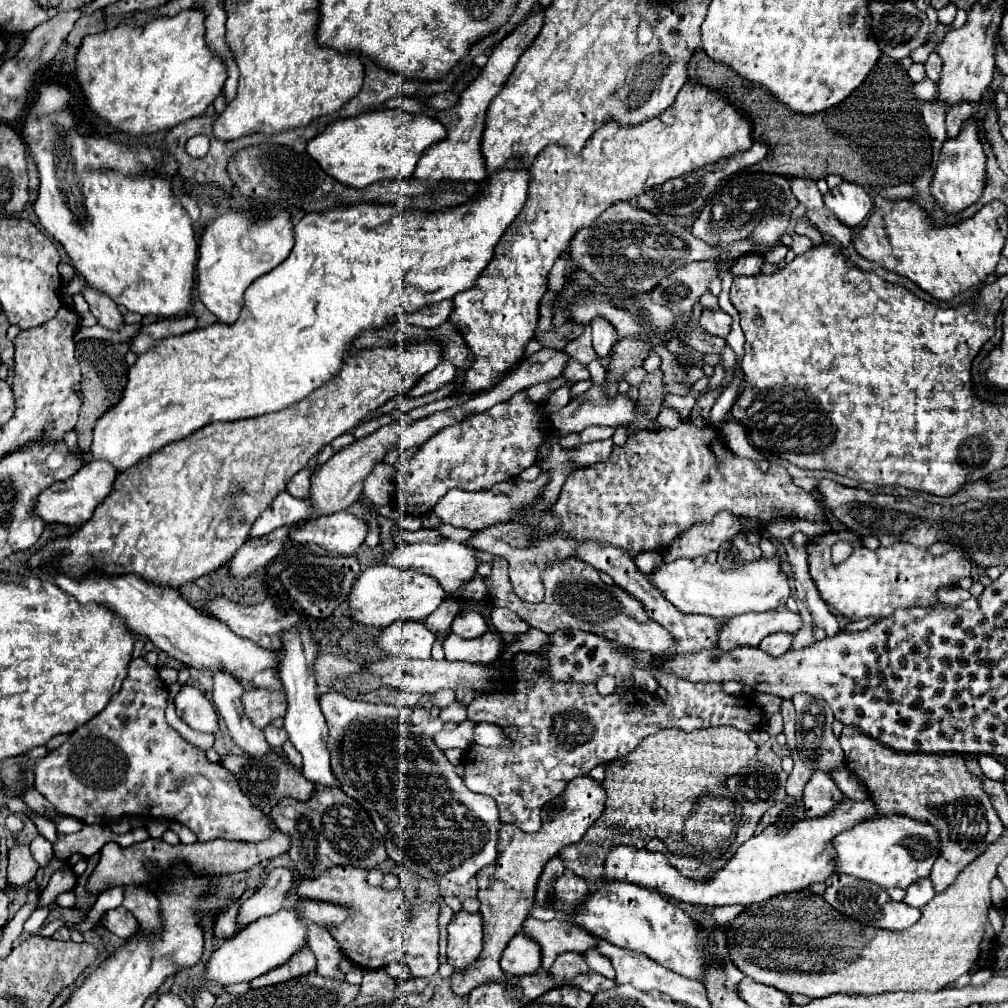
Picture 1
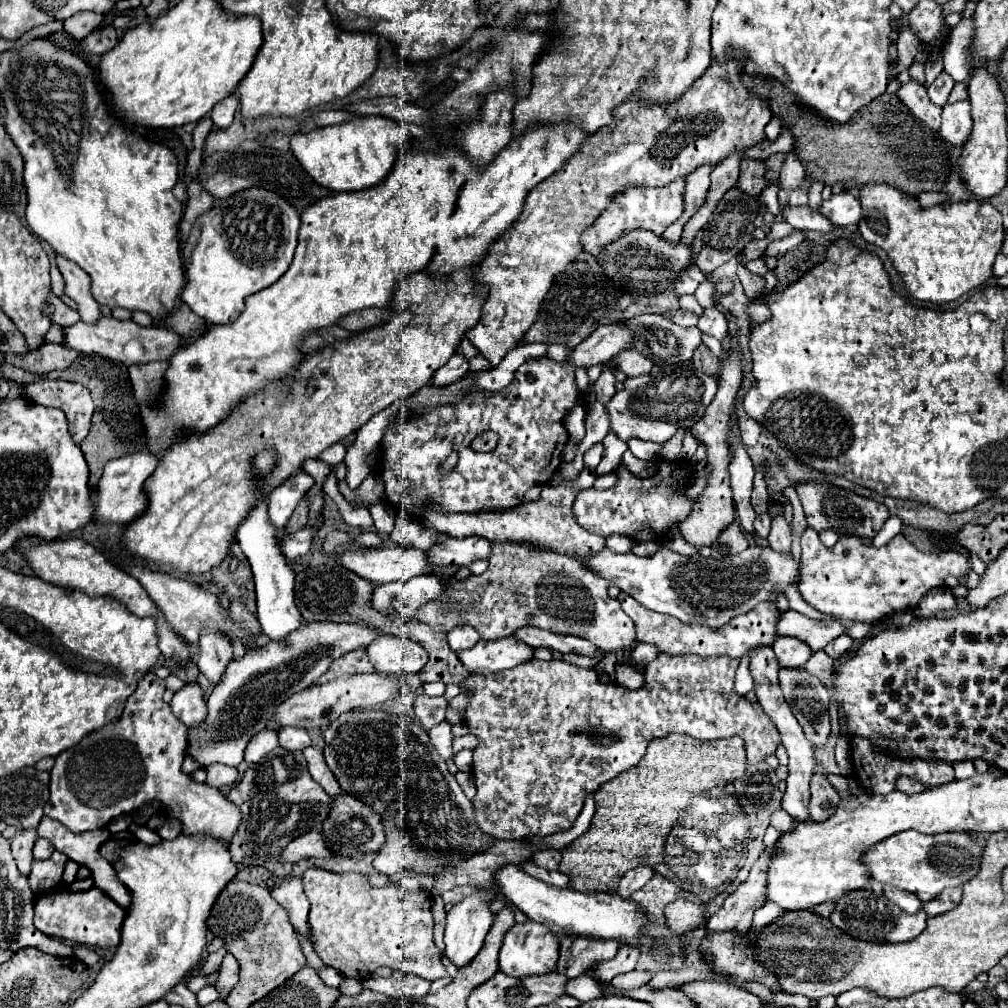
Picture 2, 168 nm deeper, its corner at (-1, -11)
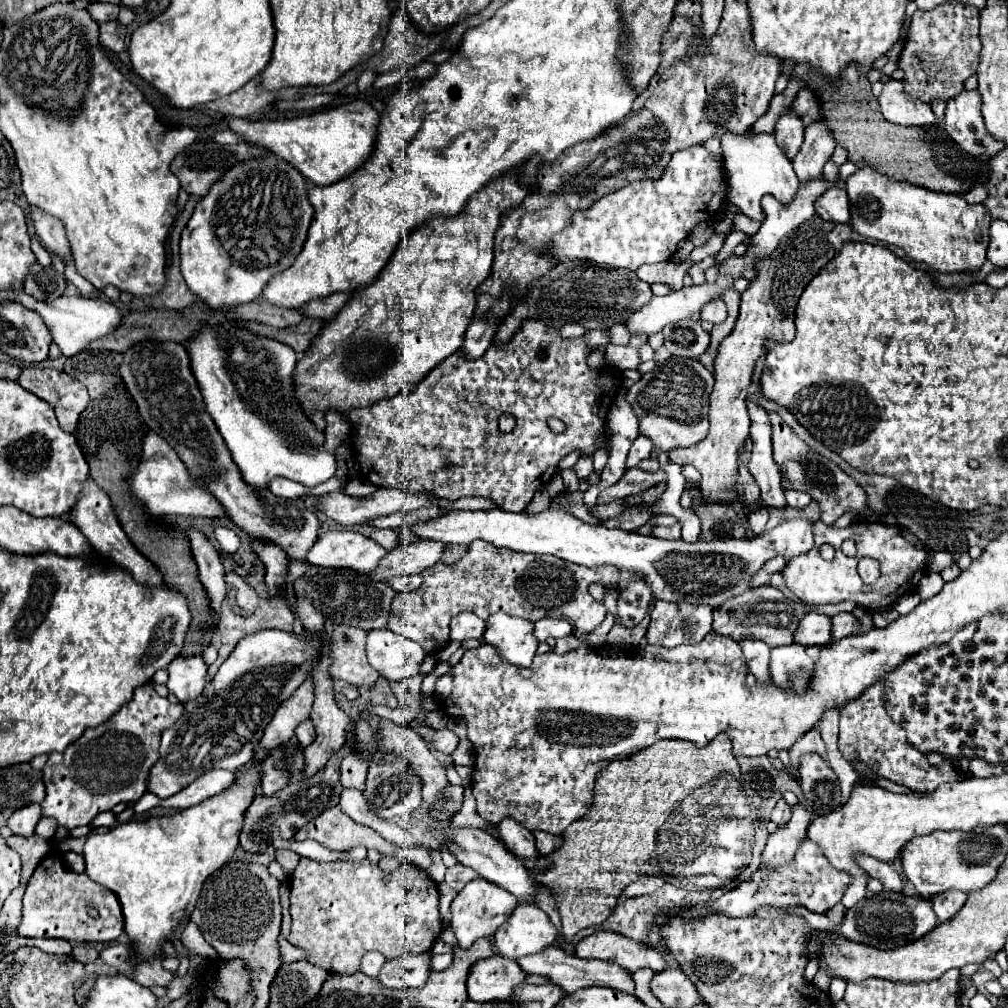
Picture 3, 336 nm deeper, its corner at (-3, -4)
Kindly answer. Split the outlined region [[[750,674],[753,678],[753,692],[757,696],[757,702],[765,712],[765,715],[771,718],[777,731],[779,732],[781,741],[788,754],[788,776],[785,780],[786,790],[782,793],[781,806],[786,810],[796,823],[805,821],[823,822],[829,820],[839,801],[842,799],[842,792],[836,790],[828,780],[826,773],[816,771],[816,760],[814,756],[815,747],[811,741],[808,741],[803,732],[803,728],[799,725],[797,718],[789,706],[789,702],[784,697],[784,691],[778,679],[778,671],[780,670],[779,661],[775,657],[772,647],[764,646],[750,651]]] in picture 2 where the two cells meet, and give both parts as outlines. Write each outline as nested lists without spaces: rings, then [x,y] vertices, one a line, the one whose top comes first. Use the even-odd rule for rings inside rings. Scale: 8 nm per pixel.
[[[764,646],[750,651],[750,674],[753,678],[753,692],[757,696],[757,702],[765,712],[765,715],[771,718],[777,731],[779,732],[781,741],[788,754],[788,776],[785,780],[786,790],[782,793],[781,806],[786,810],[796,823],[802,823],[810,819],[808,812],[808,804],[811,798],[810,780],[816,769],[816,760],[814,756],[815,747],[811,741],[808,741],[803,732],[803,728],[799,725],[797,718],[789,706],[789,702],[784,697],[784,691],[778,679],[778,671],[780,670],[779,661],[775,657],[772,647]]]
[[[816,770],[810,780],[810,792],[811,798],[808,804],[809,820],[812,822],[829,820],[843,797],[842,792],[832,786],[826,773]]]

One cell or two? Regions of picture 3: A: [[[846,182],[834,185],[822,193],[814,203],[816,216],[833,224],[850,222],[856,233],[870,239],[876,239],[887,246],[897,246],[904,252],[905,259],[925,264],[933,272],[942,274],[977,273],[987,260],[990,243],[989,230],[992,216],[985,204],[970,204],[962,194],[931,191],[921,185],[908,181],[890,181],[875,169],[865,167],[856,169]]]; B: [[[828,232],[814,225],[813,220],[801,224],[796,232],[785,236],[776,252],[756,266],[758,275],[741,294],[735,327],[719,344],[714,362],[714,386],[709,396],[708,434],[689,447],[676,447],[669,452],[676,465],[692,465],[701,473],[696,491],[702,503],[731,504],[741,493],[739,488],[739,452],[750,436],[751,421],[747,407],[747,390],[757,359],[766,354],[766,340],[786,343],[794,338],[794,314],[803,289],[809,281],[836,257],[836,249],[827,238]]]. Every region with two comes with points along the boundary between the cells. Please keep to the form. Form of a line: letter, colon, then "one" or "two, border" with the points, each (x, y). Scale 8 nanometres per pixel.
A: two, border (842, 184), (848, 196), (850, 221)
B: one

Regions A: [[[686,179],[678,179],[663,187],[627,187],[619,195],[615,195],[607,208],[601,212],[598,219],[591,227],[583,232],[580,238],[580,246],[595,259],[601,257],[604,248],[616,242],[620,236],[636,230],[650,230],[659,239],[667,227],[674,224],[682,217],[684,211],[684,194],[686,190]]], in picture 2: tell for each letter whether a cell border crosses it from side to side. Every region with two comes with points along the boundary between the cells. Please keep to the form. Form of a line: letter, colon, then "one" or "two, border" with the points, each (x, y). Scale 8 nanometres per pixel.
A: one

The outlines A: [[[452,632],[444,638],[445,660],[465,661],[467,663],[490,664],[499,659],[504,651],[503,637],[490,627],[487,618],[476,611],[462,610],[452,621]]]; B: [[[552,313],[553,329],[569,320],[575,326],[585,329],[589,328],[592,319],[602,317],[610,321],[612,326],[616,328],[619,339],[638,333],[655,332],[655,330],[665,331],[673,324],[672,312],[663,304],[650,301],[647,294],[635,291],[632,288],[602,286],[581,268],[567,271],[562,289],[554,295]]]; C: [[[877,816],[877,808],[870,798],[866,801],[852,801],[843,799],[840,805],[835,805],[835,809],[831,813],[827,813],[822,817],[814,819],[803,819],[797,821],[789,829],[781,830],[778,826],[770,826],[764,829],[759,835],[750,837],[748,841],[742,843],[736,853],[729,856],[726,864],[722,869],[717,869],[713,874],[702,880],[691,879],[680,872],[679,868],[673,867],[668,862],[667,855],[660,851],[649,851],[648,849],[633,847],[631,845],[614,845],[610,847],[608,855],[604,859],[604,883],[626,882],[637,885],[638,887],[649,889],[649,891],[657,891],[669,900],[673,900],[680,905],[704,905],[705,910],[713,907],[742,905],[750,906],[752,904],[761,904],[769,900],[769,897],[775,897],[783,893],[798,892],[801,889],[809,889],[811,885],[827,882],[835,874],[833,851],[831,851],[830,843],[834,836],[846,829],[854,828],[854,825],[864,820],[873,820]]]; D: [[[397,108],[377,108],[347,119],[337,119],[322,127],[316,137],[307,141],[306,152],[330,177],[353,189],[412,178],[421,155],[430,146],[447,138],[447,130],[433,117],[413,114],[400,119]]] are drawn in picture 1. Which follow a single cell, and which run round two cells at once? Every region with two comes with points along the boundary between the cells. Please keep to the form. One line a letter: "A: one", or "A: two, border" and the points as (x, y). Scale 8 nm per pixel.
A: two, border (490, 629), (474, 638), (464, 638), (451, 632)
B: one
C: one
D: one

